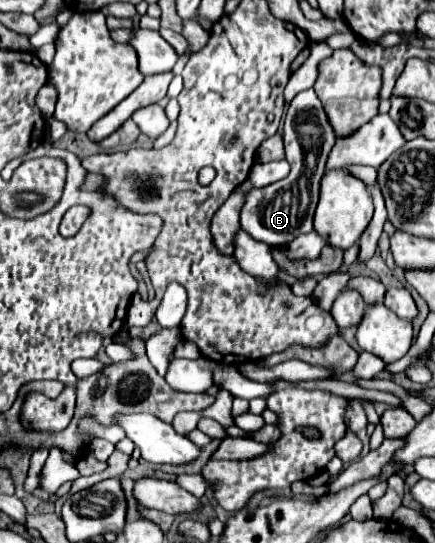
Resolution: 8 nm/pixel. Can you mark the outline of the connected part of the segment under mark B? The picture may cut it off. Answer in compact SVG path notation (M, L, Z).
M304 90L294 96L284 118L284 148L286 160L292 166L292 172L270 186L252 188L244 192L244 204L240 210L240 226L252 238L266 242L268 246L280 246L312 230L312 218L318 202L320 178L326 170L326 158L336 142L334 128L328 122L328 116L314 94L314 90Z

